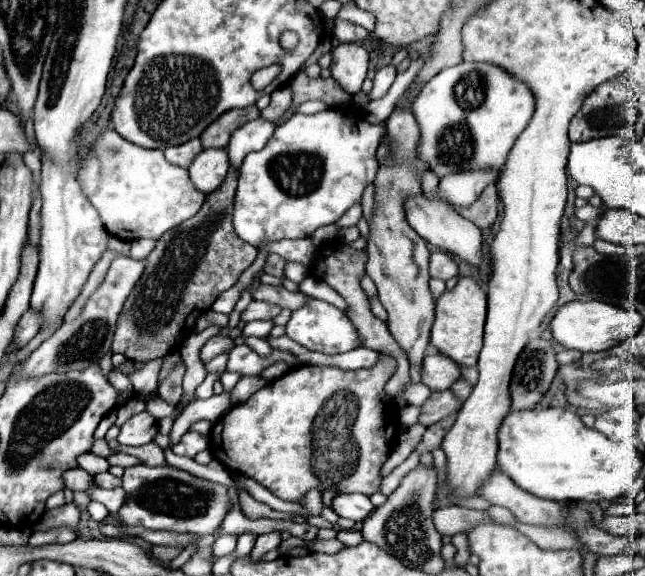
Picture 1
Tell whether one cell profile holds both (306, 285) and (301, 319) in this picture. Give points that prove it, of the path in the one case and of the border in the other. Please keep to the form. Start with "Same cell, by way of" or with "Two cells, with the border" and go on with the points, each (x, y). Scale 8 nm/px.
Two cells, with the border (307, 297), (325, 300), (326, 302), (329, 302), (330, 304), (336, 306), (336, 308), (348, 312)

